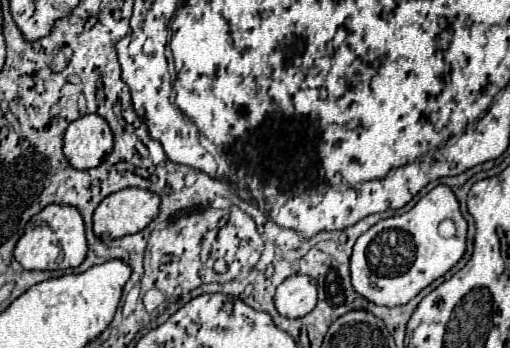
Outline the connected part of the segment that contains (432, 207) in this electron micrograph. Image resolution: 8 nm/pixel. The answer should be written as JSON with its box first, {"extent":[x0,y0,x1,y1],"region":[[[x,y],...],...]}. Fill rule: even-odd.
{"extent":[351,186,467,306],"region":[[[435,186],[429,194],[425,194],[409,212],[401,216],[393,216],[381,220],[379,224],[371,226],[365,234],[359,236],[351,256],[351,280],[353,288],[367,300],[379,306],[403,306],[411,298],[415,298],[423,288],[427,288],[437,278],[445,276],[465,254],[467,250],[467,222],[461,216],[459,202],[449,186]],[[443,220],[453,220],[457,226],[457,234],[453,238],[441,238],[437,226]]]}

